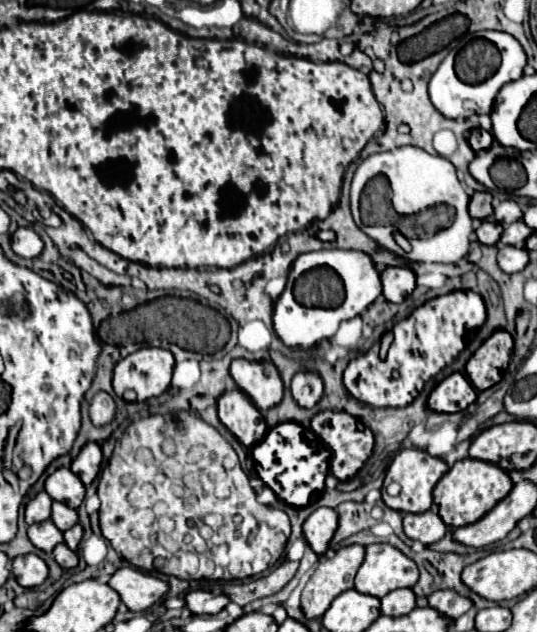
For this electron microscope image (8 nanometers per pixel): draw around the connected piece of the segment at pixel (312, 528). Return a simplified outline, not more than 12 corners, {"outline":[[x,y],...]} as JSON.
{"outline":[[315,509],[303,523],[307,545],[323,555],[337,529],[337,513]]}

